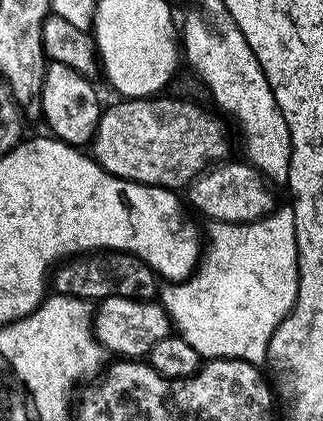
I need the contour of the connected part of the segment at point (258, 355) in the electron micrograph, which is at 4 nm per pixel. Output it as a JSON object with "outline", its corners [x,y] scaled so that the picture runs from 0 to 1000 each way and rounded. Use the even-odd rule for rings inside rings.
{"outline":[[[854,492],[808,520],[774,523],[765,532],[656,530],[653,544],[635,551],[635,596],[613,639],[576,665],[502,677],[498,720],[536,762],[539,786],[585,812],[622,850],[755,855],[796,867],[824,857],[833,812],[858,774],[901,743],[926,686],[913,499],[885,492]]]}

